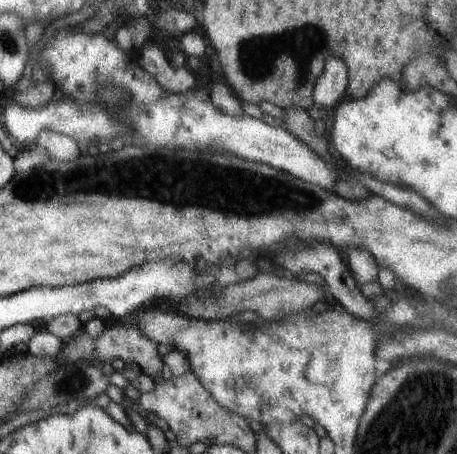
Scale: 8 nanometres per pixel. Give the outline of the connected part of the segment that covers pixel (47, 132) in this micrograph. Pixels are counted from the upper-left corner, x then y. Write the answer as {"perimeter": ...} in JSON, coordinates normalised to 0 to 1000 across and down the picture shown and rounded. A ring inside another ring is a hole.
{"perimeter":[[[109,284],[90,286],[74,315],[88,319],[114,352],[133,359],[166,352],[177,339],[177,330],[160,304]]]}

